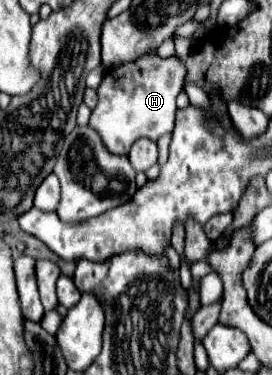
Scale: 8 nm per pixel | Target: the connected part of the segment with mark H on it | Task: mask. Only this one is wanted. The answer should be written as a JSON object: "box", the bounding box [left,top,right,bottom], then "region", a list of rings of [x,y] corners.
{"box":[90,53,186,155],"region":[[[146,53],[128,65],[120,65],[108,71],[98,87],[98,105],[92,111],[90,125],[100,133],[108,151],[128,155],[132,143],[140,137],[158,141],[164,133],[174,129],[176,97],[184,89],[186,69],[184,63],[172,55],[162,59],[154,53]]]}

